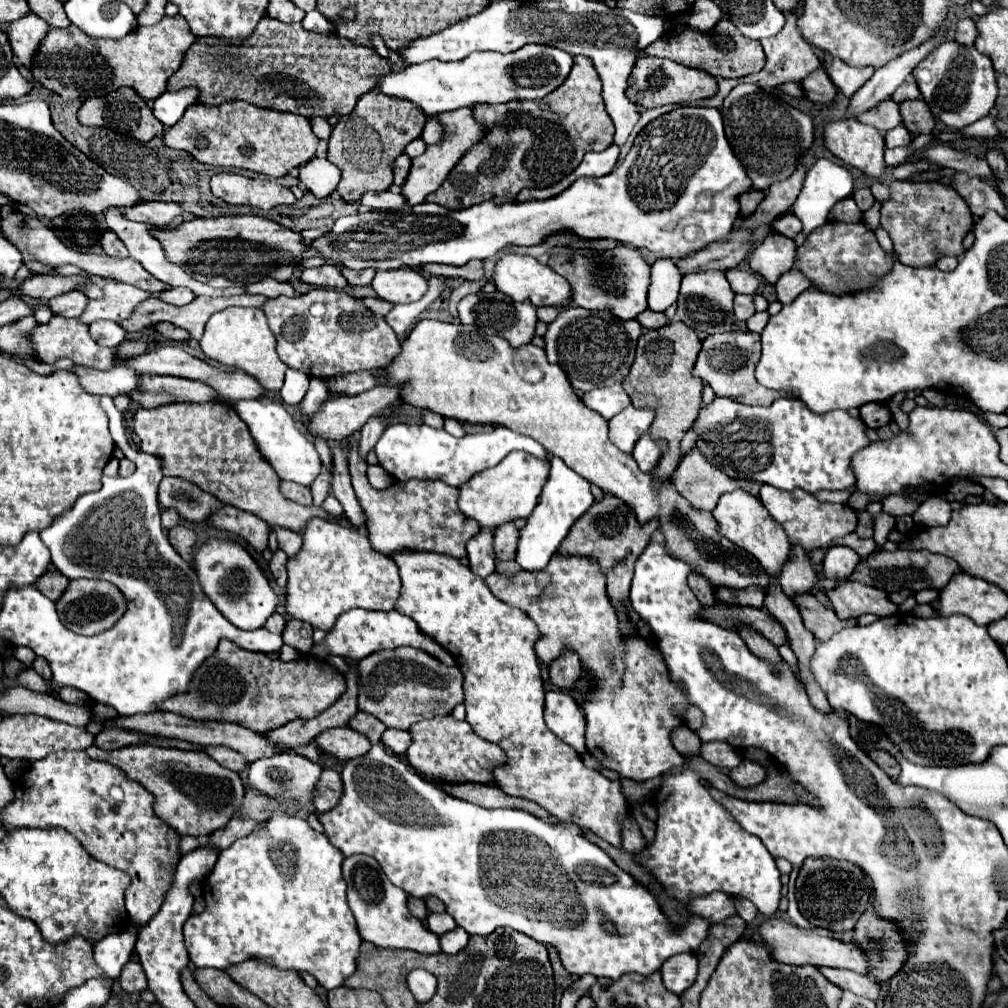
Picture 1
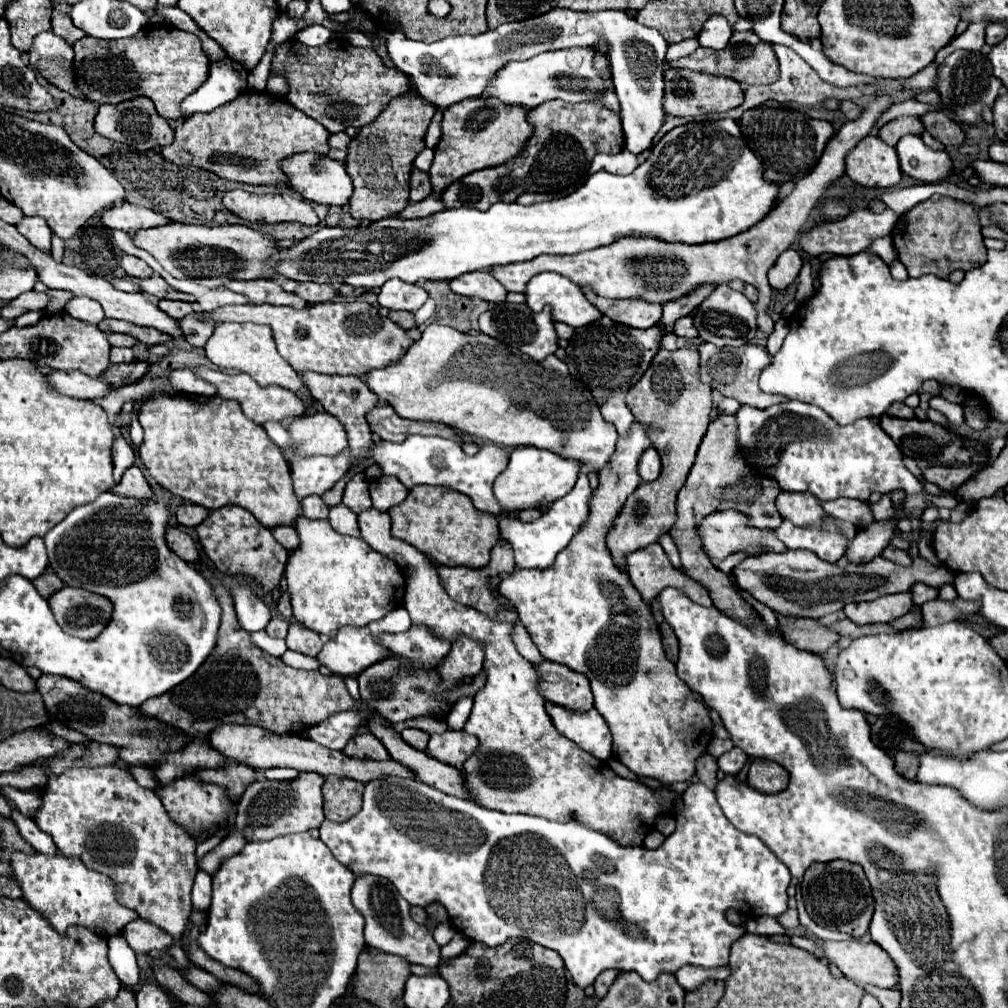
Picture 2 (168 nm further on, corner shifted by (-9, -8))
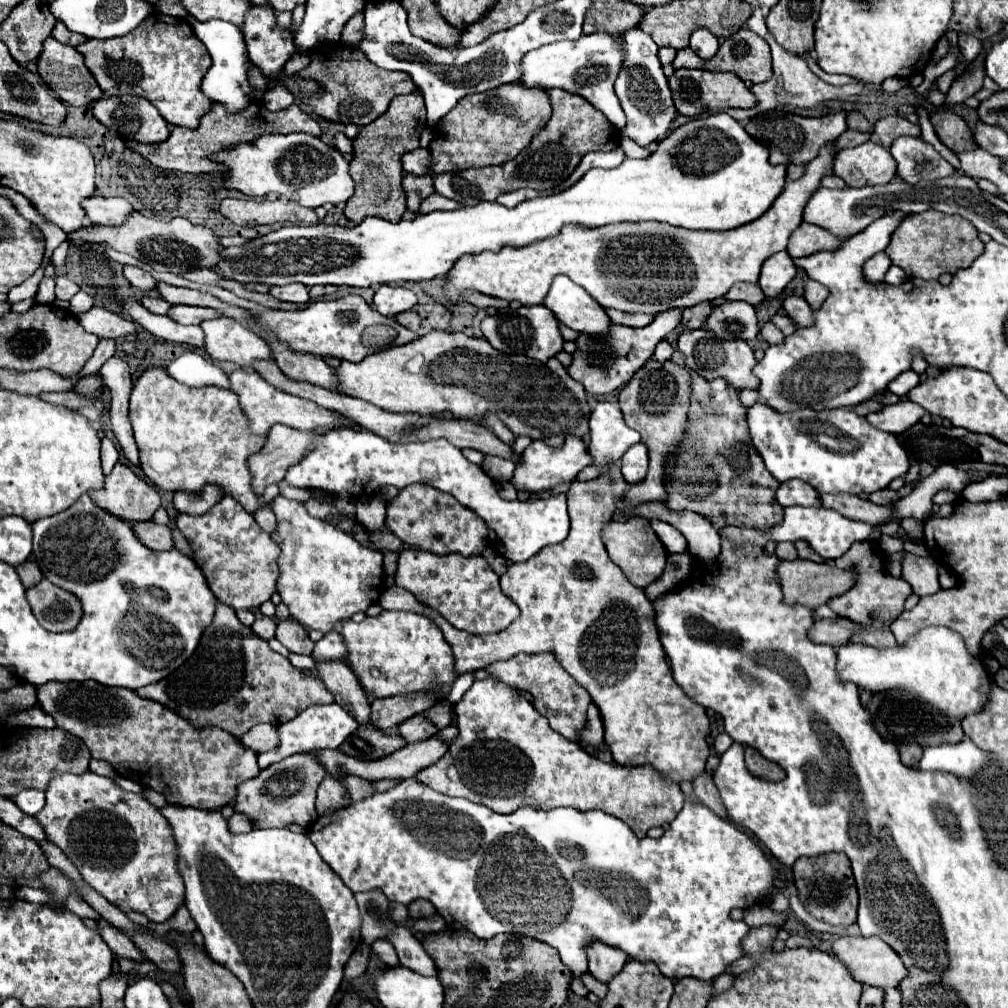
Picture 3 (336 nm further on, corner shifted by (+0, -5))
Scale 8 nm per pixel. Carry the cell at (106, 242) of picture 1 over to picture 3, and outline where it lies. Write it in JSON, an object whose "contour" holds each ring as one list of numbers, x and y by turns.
{"contour":[[124,266,124,276,126,276,126,280,128,280,134,288,138,288,138,290,142,290,142,292,154,290,156,284,158,284,148,272,144,272,144,270,140,270,140,268,134,268,134,266]]}

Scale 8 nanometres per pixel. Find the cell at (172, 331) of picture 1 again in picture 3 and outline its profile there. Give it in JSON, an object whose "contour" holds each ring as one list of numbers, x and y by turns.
{"contour":[[94,306,88,312,76,314,76,318,86,332,96,334,98,338,120,338,120,336,132,334,136,330,134,322,128,322,100,306]]}

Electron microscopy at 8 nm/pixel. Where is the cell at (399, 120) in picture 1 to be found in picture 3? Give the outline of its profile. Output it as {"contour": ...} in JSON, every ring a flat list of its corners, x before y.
{"contour":[[412,92,408,96,396,96,390,104,390,108,380,116,376,118,372,124,364,126,358,134,358,138,354,140,354,158,350,162,350,174,354,178,354,184,356,184,356,190,354,190,354,196,346,202,346,218,352,220,354,224,360,224,366,216,378,216,378,218,384,218,388,222,400,222,402,220,402,214,406,210,406,194,402,190,402,176,404,176,404,170,402,170,402,162,400,158,406,154,406,152,412,152,420,146,420,134,422,130,426,128,426,108,424,108,424,98,420,92]]}

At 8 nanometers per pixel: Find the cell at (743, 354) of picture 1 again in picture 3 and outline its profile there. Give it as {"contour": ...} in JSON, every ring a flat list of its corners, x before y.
{"contour":[[702,328,684,330,678,338,678,350,684,354,686,366,708,380,726,378,728,384,732,384,736,390,758,388,758,378,752,374,752,368,758,364,758,360,754,358,754,352,746,340,722,340,714,332,702,330]]}

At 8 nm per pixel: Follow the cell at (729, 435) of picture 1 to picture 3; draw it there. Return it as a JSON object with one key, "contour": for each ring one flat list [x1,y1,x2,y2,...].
{"contour":[[762,402,754,404,748,408,748,424,750,424,750,434,756,450,766,462,766,468,780,480,786,482,790,478,800,478,808,484,812,484,820,494,830,492,846,492,846,494,872,494,876,490,888,488,888,484,908,472,908,454,904,446,898,442,898,438,890,432,882,432,874,428,866,418,854,414,848,408,838,408,838,410,824,410,824,412,814,412,810,408,794,410,794,412,776,412,770,406,764,406]]}

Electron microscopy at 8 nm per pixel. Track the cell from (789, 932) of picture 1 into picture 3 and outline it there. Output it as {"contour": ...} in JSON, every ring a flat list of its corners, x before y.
{"contour":[[842,936,832,942,832,950,852,970,852,976,862,984,876,986,876,988,896,988,908,976,908,970,902,964,900,956,878,936,870,936,870,938]]}

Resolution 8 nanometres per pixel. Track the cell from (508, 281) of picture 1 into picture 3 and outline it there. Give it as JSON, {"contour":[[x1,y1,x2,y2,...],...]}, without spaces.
{"contour":[[566,276,554,278,544,306,550,308,562,324,588,336,606,336,612,326,606,310]]}

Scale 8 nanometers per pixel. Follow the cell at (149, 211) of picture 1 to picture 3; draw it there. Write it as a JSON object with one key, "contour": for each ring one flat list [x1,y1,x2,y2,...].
{"contour":[[90,196,82,200,82,208,92,224,102,226,118,226,124,222,124,218,132,212,130,202,124,198,102,198,102,196]]}

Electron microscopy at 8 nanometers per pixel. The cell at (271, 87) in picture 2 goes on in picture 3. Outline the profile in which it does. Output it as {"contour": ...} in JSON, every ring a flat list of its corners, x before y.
{"contour":[[252,4,246,12,242,32,248,44,250,60,266,74,276,74,296,52,290,30,278,26,272,8]]}

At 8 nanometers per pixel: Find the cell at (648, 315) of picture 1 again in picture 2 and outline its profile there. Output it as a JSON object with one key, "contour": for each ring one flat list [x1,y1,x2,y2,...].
{"contour":[[681,317,675,321,675,327,673,327,673,333,677,337,685,337,685,339,691,339,691,337,697,337,697,329,693,327,693,321,691,317]]}

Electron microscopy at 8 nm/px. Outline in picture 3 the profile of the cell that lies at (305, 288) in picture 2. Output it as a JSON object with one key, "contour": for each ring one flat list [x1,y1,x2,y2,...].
{"contour":[[286,284,286,286,272,286,270,296,282,302,294,302,294,304,304,304,310,302,310,294,306,286,300,284]]}

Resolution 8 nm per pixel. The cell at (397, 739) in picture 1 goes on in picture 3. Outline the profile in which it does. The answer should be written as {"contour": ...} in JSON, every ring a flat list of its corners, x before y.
{"contour":[[416,714,412,718,408,718,406,722,402,722,398,726,400,734,408,740,408,742,420,742,420,740,426,740,430,738,432,734,438,732,438,728,424,716,424,714]]}

